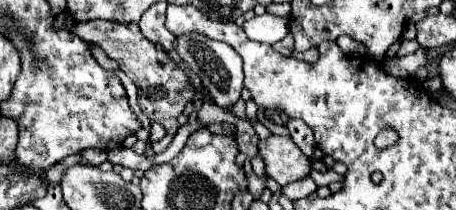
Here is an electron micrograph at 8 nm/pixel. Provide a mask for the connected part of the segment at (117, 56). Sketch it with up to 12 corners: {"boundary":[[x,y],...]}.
{"boundary":[[75,23],[139,91],[141,111],[167,135],[189,99],[189,75],[137,23]]}

